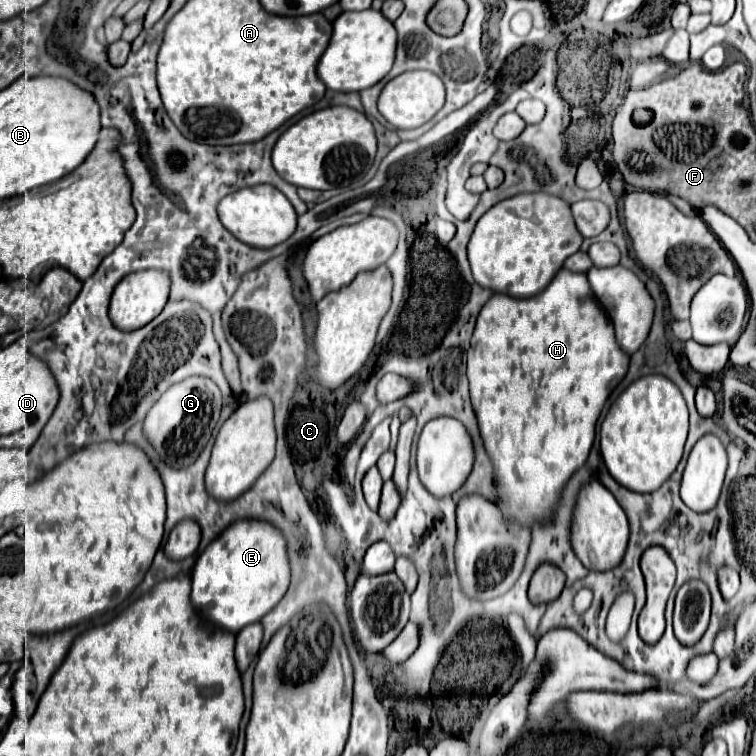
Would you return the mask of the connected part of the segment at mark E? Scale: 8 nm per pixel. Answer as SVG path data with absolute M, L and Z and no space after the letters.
M240 519L226 527L196 559L192 569L192 605L226 631L238 633L242 627L260 621L286 593L290 567L286 541L268 521Z

